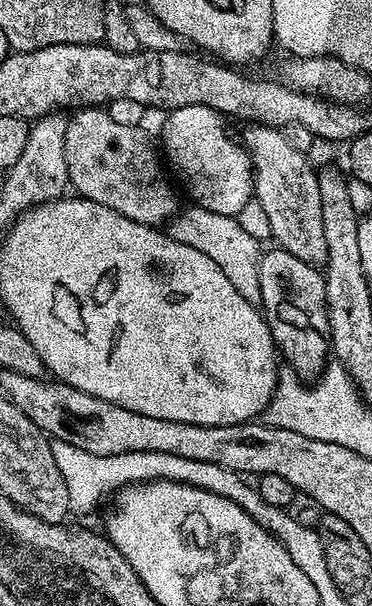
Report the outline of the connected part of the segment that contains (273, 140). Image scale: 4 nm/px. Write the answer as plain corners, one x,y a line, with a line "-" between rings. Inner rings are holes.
263,125
249,127
242,138
242,146
252,159
254,197
270,221
275,246
307,263
327,264
328,246
322,233
322,197
318,193
317,168
308,164
309,156
305,152
291,148
283,130

